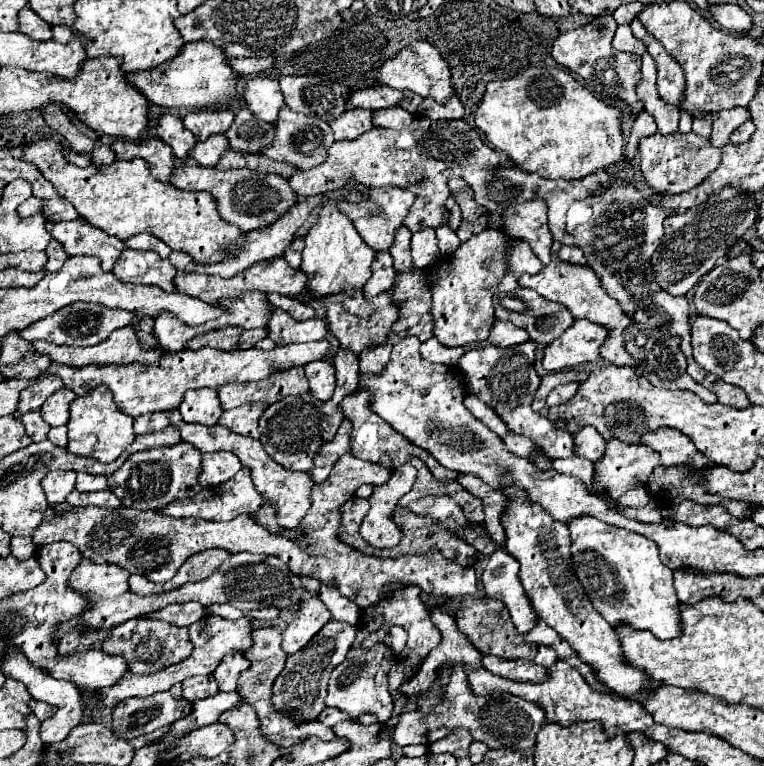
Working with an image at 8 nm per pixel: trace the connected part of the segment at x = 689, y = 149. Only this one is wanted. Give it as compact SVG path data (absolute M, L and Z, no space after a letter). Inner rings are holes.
M656 131L654 135L640 139L638 153L640 153L642 177L658 195L686 193L698 187L720 165L716 149L710 145L710 141L694 133L688 133L688 135L676 133L674 137L662 137L662 133Z

